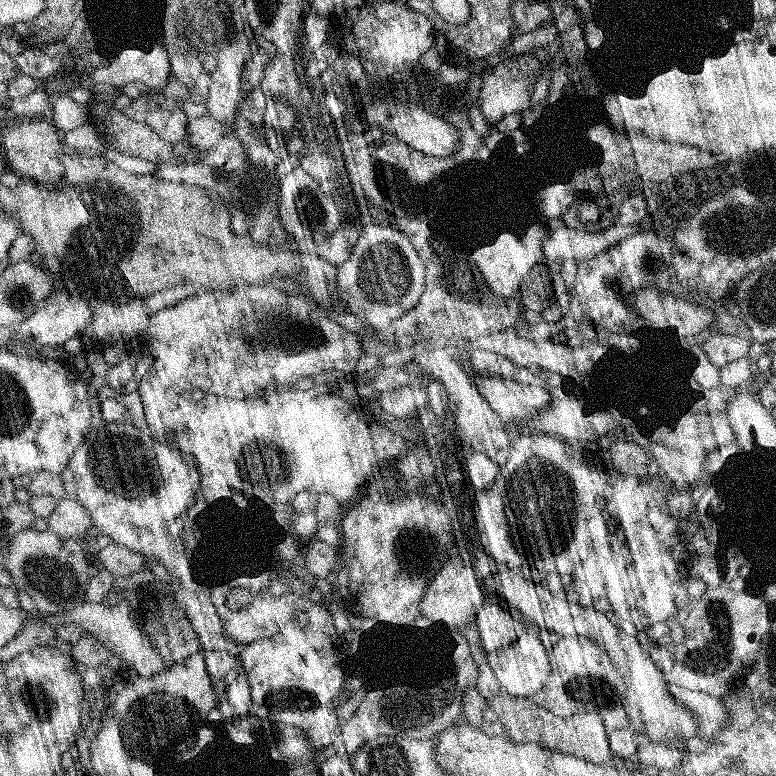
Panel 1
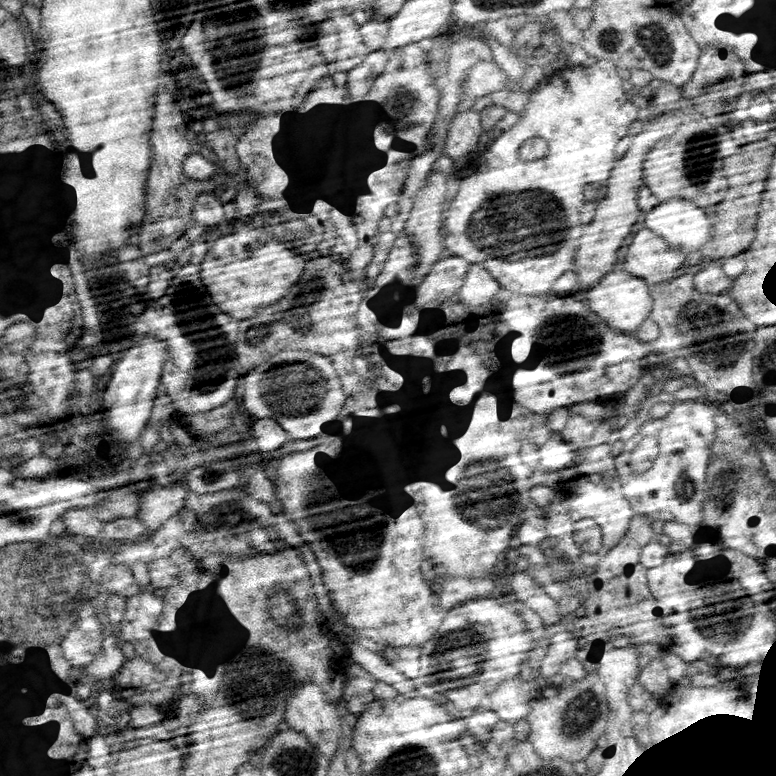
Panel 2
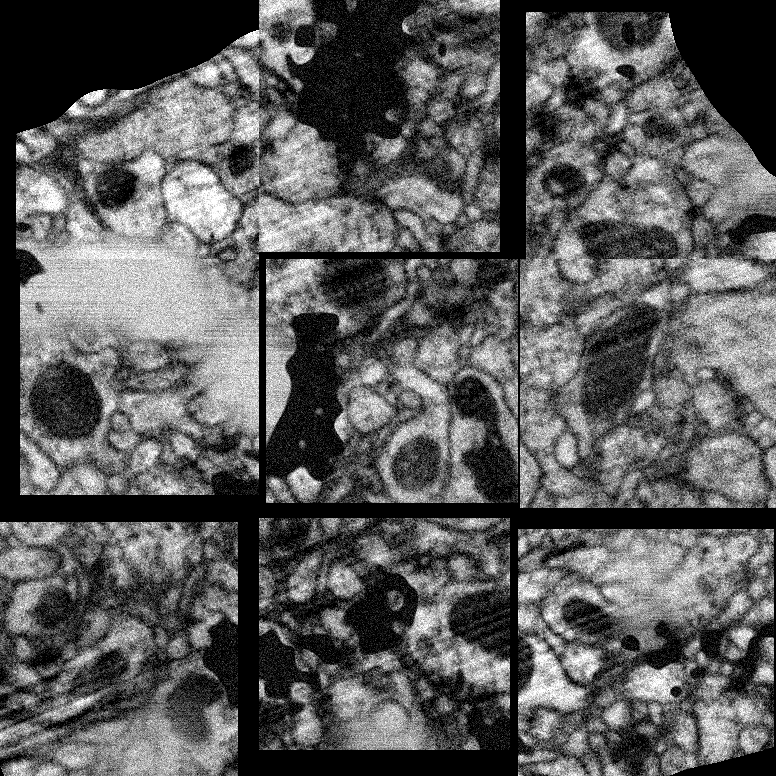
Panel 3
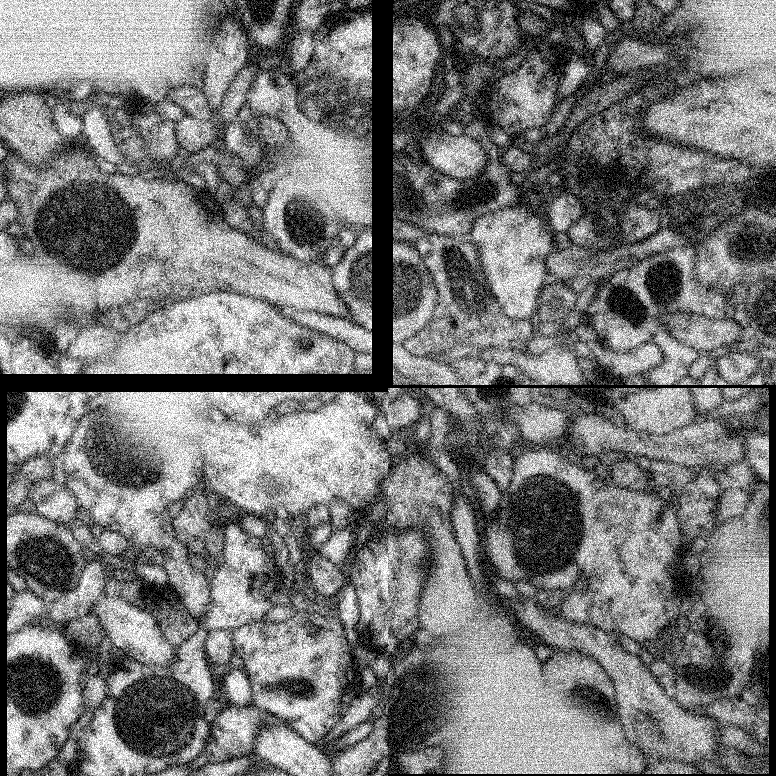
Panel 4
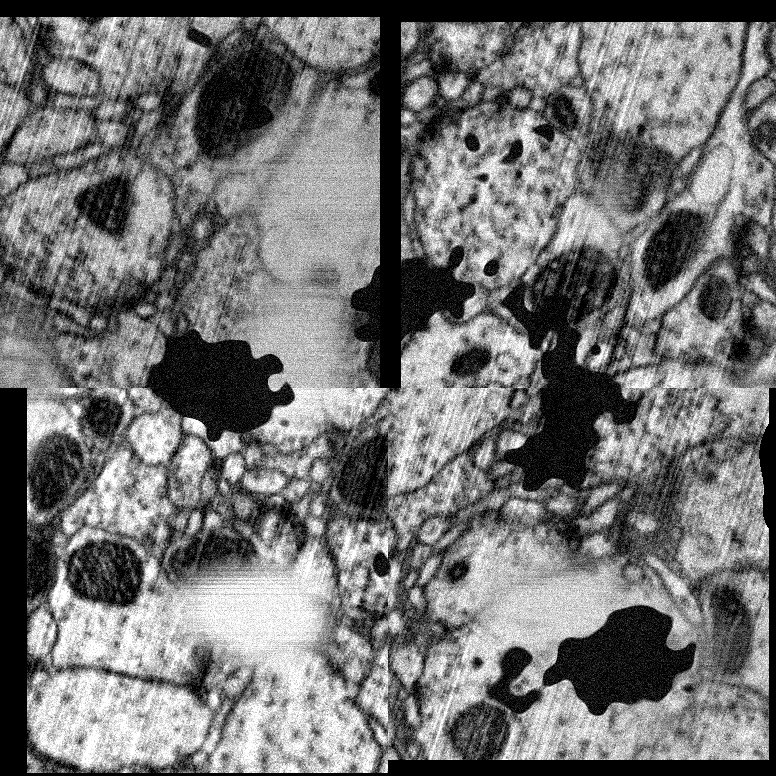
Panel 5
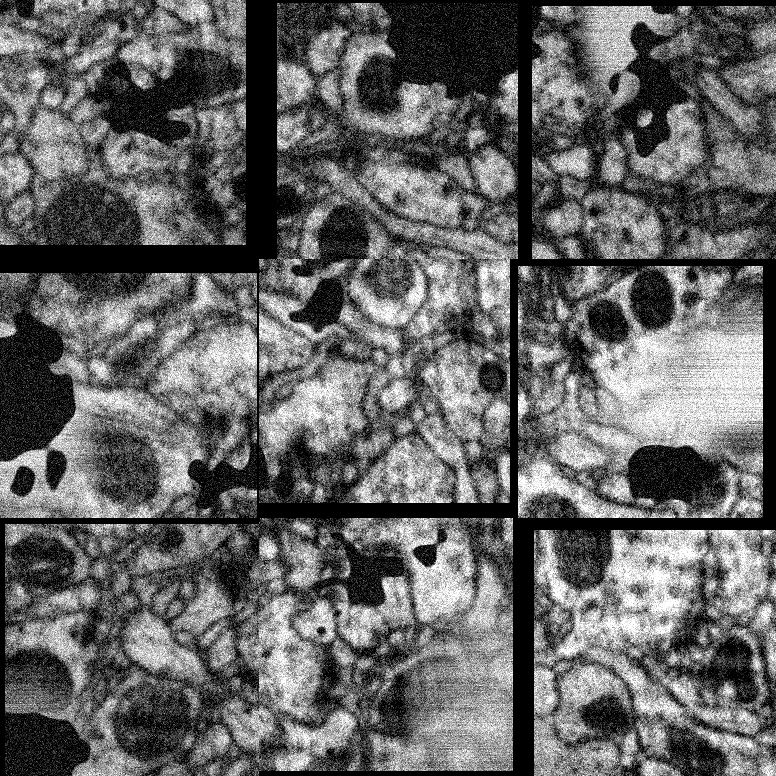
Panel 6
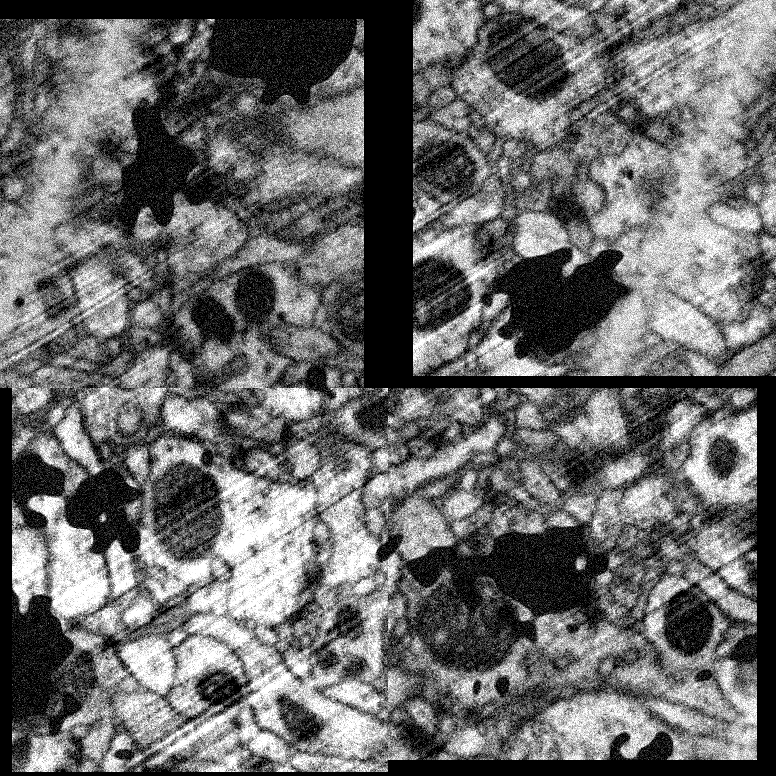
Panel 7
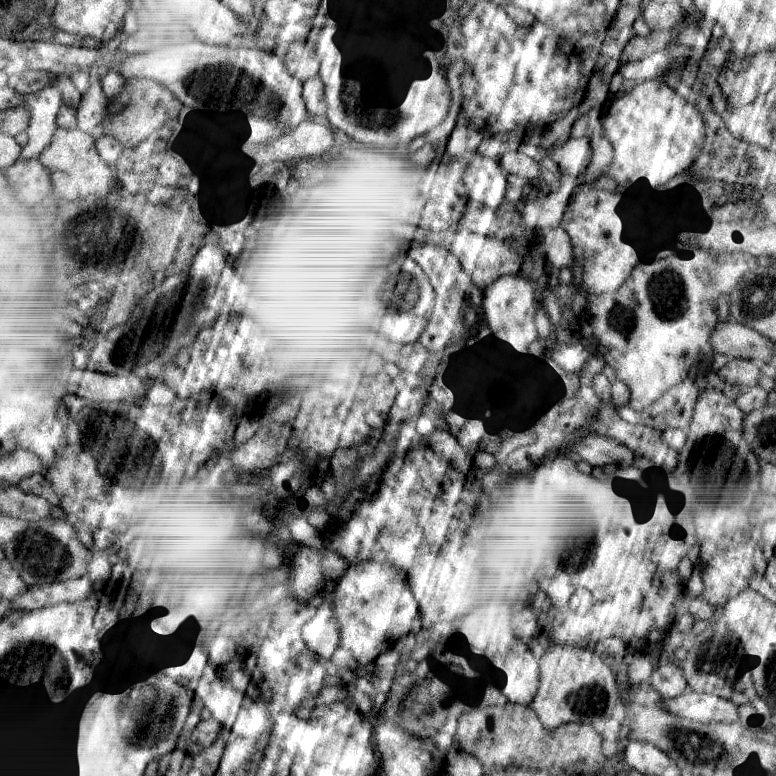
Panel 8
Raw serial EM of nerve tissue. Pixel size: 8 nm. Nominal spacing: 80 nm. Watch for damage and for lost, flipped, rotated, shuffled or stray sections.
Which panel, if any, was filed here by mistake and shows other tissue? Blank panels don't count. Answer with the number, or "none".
5

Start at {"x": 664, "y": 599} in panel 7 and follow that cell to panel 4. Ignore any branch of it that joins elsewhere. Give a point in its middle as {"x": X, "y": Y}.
{"x": 297, "y": 218}

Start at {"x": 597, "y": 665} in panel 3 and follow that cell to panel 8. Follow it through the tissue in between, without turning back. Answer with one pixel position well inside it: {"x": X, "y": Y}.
{"x": 301, "y": 58}

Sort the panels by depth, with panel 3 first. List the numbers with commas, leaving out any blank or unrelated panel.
3, 8, 6, 7, 4, 1, 2

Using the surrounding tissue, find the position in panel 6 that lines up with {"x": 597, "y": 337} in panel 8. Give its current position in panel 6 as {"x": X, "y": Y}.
{"x": 583, "y": 344}

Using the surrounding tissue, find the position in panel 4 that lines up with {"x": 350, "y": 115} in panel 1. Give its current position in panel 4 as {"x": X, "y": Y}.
{"x": 341, "y": 119}

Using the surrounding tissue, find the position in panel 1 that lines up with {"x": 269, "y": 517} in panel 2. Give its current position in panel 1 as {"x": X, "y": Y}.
{"x": 257, "y": 245}

